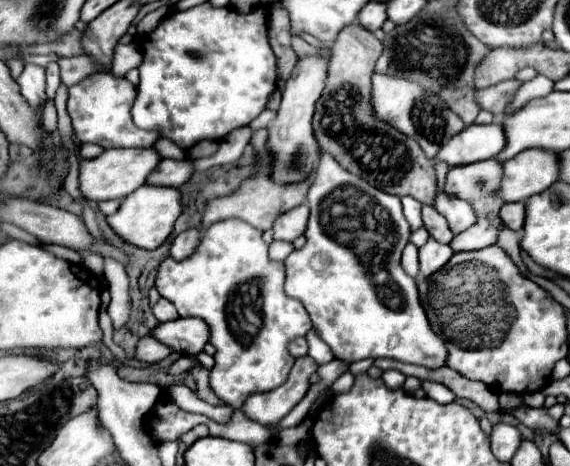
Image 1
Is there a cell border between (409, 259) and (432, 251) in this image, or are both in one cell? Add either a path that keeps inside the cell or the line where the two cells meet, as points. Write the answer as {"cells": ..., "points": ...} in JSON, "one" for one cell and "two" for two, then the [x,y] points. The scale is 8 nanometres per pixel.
{"cells":"two","points":[[418,277],[420,272],[419,250]]}

